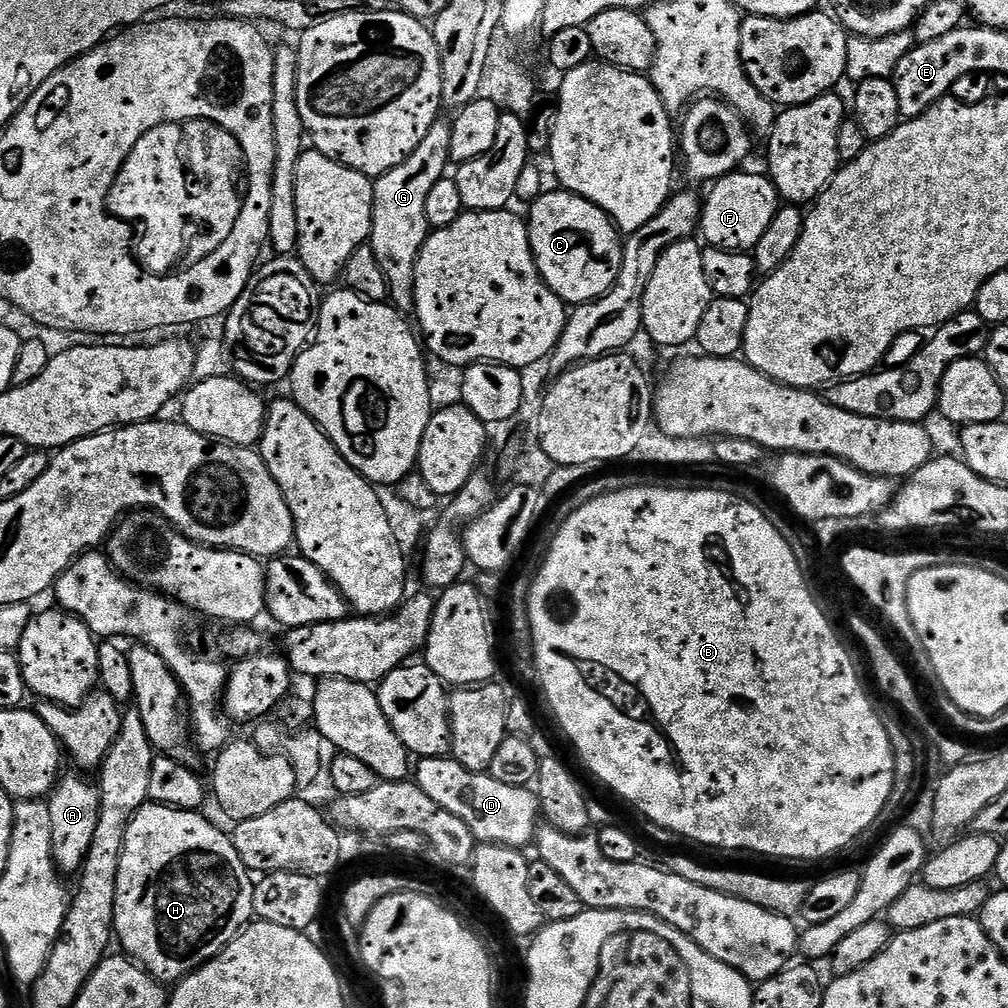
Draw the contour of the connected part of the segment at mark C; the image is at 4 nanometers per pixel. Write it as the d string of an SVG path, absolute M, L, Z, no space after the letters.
M545 191L530 204L532 213L526 216L526 223L532 253L541 278L554 295L568 306L586 304L606 295L615 286L623 262L622 236L612 219L598 205L591 204L586 198L576 196L573 192L555 191Z

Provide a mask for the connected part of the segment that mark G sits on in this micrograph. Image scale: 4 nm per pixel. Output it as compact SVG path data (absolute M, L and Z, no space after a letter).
M437 118L416 149L401 164L394 166L394 170L375 177L372 185L374 210L370 247L378 258L378 266L382 266L382 274L386 274L391 303L404 314L411 313L416 306L416 263L430 231L426 198L434 182L445 179L447 172L444 171L450 168L451 138L451 123Z

